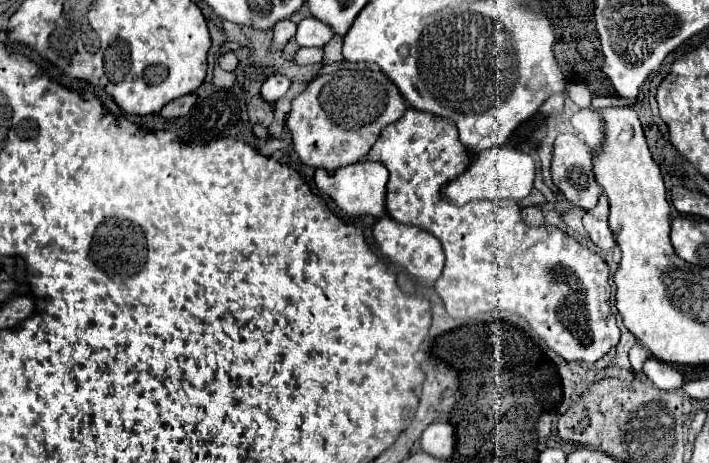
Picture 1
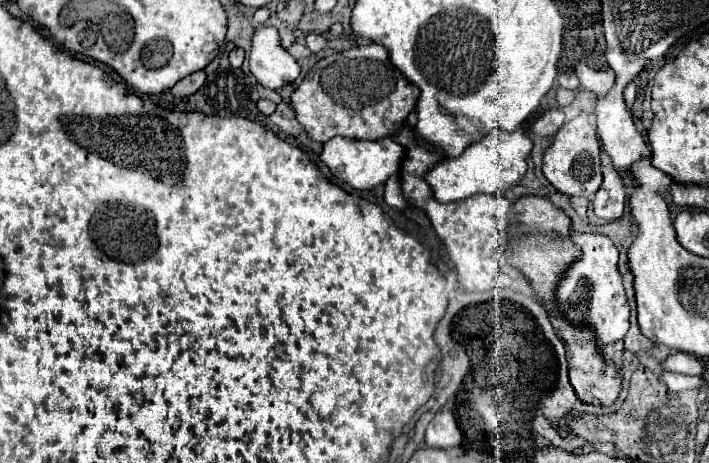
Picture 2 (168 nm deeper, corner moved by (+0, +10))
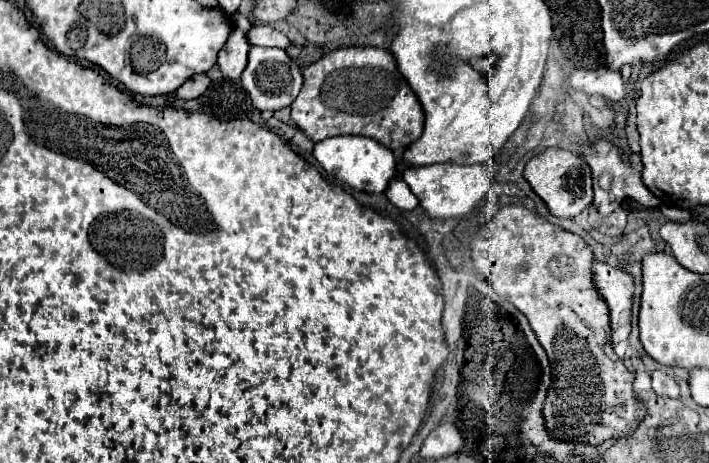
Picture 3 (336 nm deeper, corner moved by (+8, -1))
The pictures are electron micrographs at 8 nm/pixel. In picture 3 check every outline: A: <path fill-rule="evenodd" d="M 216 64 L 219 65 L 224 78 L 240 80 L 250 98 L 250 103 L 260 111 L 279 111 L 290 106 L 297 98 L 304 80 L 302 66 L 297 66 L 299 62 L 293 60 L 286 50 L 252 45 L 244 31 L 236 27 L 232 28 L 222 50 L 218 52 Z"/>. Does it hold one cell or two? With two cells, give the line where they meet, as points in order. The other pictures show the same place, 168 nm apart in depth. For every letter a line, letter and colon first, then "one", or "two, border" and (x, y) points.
A: two, border (251, 44), (248, 48), (247, 61), (239, 79)

